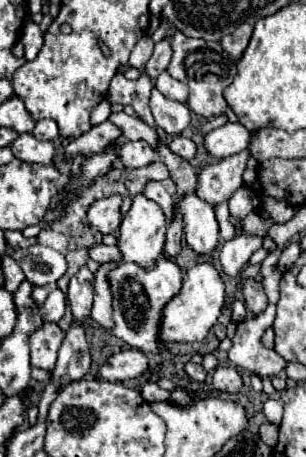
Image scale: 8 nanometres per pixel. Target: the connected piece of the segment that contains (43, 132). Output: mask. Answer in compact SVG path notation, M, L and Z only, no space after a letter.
M41 119L33 129L33 137L37 137L39 141L53 141L59 137L59 127L53 119Z

